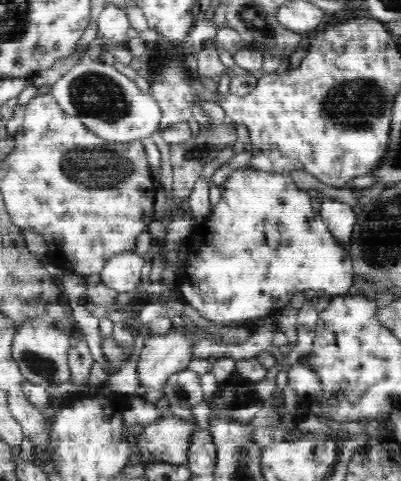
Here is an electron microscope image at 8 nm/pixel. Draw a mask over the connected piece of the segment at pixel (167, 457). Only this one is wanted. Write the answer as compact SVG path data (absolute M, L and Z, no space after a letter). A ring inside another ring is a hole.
M169 413L160 417L158 420L144 427L142 436L138 436L138 446L140 446L140 458L144 464L148 460L165 462L170 465L187 465L188 448L190 448L190 438L196 432L197 424L181 420Z

